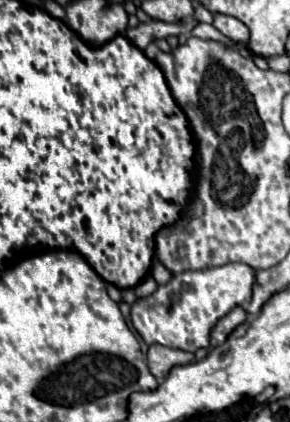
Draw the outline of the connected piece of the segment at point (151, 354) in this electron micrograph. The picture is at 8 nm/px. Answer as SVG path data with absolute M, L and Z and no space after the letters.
M152 344L150 350L148 350L148 368L158 382L162 382L168 376L170 368L190 364L192 360L194 360L192 352L168 348L168 346L162 346L162 344Z

